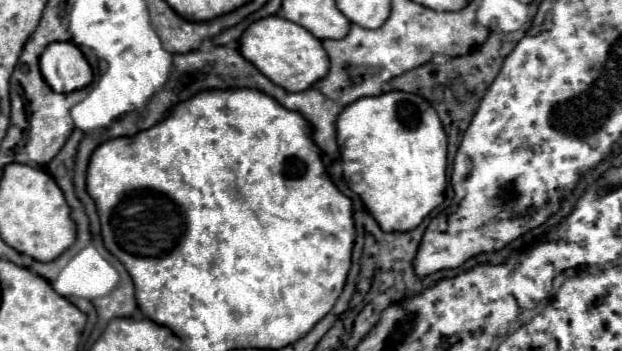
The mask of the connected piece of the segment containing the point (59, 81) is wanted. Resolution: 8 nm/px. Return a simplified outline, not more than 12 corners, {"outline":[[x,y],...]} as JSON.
{"outline":[[71,41],[49,43],[41,75],[57,93],[83,89],[93,79]]}

